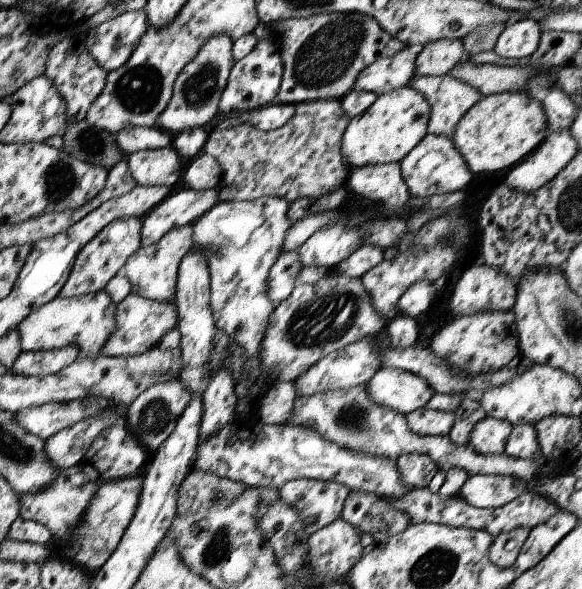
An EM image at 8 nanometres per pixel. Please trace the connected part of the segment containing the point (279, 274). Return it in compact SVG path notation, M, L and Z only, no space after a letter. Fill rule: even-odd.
M298 251L285 253L277 257L268 274L268 297L273 304L285 300L297 285L297 278L301 272Z

